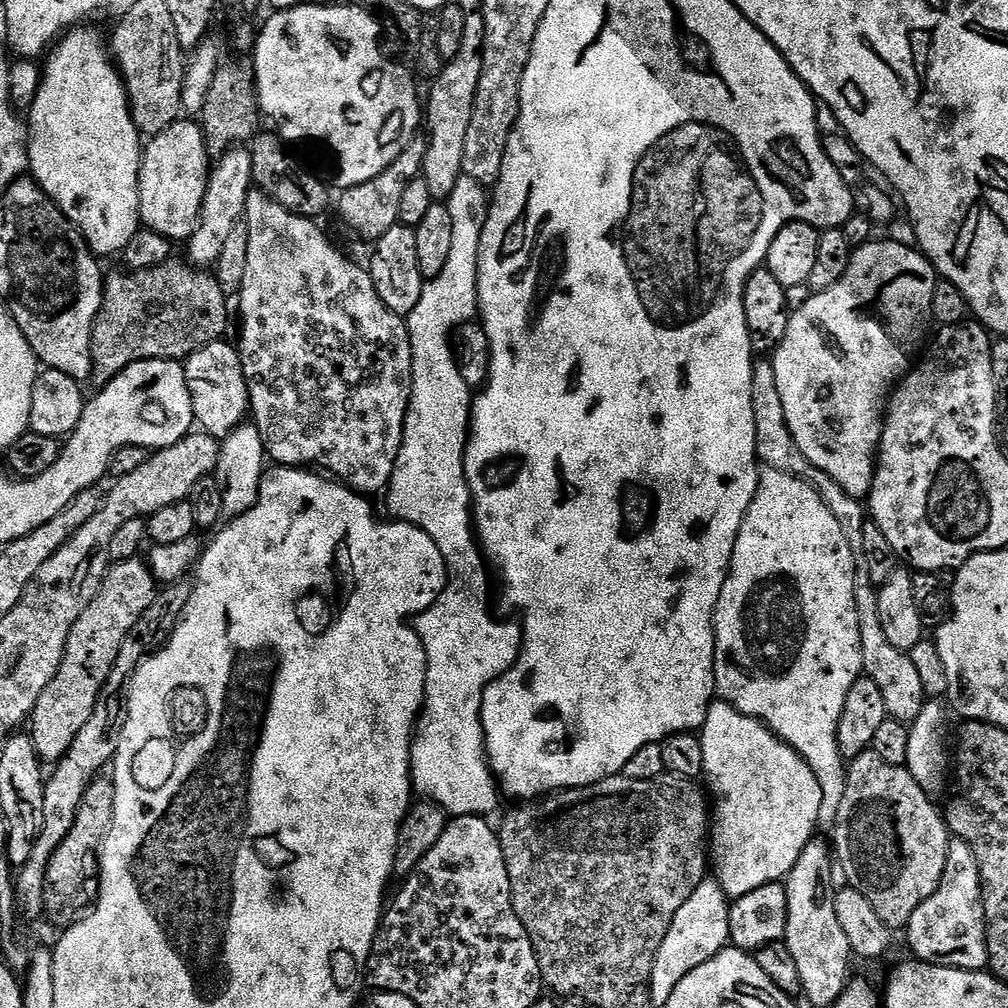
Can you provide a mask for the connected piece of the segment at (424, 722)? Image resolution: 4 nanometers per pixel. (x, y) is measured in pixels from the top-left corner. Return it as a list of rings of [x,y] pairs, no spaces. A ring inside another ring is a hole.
[[[463,175],[458,178],[458,186],[454,186],[454,194],[447,198],[447,206],[450,210],[450,218],[454,221],[454,239],[450,242],[450,254],[446,257],[446,266],[442,274],[438,274],[434,279],[427,281],[422,290],[422,298],[418,298],[418,306],[406,317],[408,326],[408,337],[412,347],[412,400],[408,403],[408,417],[404,423],[404,437],[402,446],[398,450],[396,465],[392,471],[392,480],[386,489],[388,496],[388,508],[393,512],[397,521],[405,524],[418,526],[442,550],[442,558],[448,567],[448,581],[442,590],[442,594],[435,602],[424,612],[415,617],[414,627],[422,646],[426,650],[428,659],[428,669],[426,670],[426,686],[424,687],[424,707],[420,709],[420,719],[416,721],[414,735],[412,737],[412,787],[417,793],[420,792],[425,801],[438,804],[445,812],[453,817],[457,816],[482,816],[487,817],[488,812],[496,808],[496,796],[498,797],[498,785],[496,777],[493,776],[491,767],[486,755],[486,745],[484,742],[484,723],[480,720],[480,707],[484,704],[484,689],[489,684],[493,684],[499,676],[506,670],[510,670],[520,657],[520,645],[524,642],[524,633],[519,623],[511,624],[508,620],[495,620],[492,612],[488,609],[488,572],[485,557],[482,555],[482,549],[478,543],[478,537],[474,531],[474,513],[472,511],[472,492],[468,489],[468,479],[464,473],[464,451],[468,445],[470,435],[470,413],[474,403],[473,393],[469,386],[463,381],[461,367],[458,363],[457,353],[454,351],[454,333],[457,327],[468,321],[475,321],[478,316],[478,250],[480,249],[480,239],[482,230],[488,221],[488,206],[490,203],[490,192],[483,184],[479,184],[474,178]]]

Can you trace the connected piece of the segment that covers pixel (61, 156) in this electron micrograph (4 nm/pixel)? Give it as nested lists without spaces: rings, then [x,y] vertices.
[[[77,26],[64,33],[62,39],[51,49],[47,57],[48,65],[45,63],[42,68],[42,79],[36,97],[27,109],[26,123],[28,126],[28,167],[31,179],[36,185],[54,201],[62,210],[64,217],[73,224],[74,227],[84,235],[88,241],[89,248],[97,257],[112,256],[123,253],[126,242],[134,238],[134,234],[141,228],[140,222],[140,199],[138,198],[138,186],[140,185],[140,158],[142,155],[142,133],[137,128],[132,117],[132,106],[128,99],[128,90],[124,86],[124,77],[120,74],[120,69],[114,63],[109,45],[100,37],[100,32],[96,28],[89,26]]]

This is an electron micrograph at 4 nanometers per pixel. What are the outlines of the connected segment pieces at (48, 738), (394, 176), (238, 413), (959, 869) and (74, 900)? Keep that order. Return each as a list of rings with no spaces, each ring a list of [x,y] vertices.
[[[143,559],[122,560],[111,567],[78,622],[74,622],[58,674],[54,674],[50,686],[42,690],[42,698],[38,698],[30,717],[32,741],[41,761],[48,766],[63,758],[66,750],[70,750],[70,742],[78,738],[78,730],[82,730],[90,714],[94,714],[98,694],[102,686],[106,686],[106,678],[110,678],[114,658],[118,658],[126,634],[130,634],[134,622],[146,614],[158,591],[158,582]]]
[[[424,138],[411,140],[390,162],[390,166],[378,178],[370,178],[370,182],[362,182],[353,188],[345,188],[339,193],[340,195],[340,216],[361,236],[364,240],[375,242],[386,234],[399,221],[398,205],[402,203],[402,194],[406,186],[410,186],[412,180],[417,179],[424,171],[424,159],[428,141]]]
[[[222,338],[208,343],[187,358],[184,362],[184,373],[191,394],[195,423],[211,436],[223,440],[237,425],[243,423],[251,407],[239,349]]]
[[[949,839],[946,854],[946,868],[938,888],[914,914],[910,914],[906,925],[908,944],[917,961],[925,964],[937,964],[943,968],[961,968],[967,972],[982,972],[988,968],[988,935],[984,921],[984,887],[980,884],[980,867],[974,858],[974,850],[964,840]]]
[[[97,778],[86,794],[82,794],[82,806],[78,806],[76,811],[74,827],[70,829],[70,834],[66,834],[66,840],[58,846],[58,850],[54,850],[54,858],[50,858],[46,870],[46,912],[57,925],[71,925],[78,914],[83,913],[99,896],[100,847],[108,837],[113,818],[114,786],[111,779]]]

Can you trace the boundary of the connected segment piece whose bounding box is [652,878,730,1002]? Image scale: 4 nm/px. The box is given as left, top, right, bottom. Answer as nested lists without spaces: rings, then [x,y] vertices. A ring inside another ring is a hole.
[[[705,878],[694,890],[694,894],[690,894],[690,898],[682,902],[682,910],[674,914],[674,922],[670,922],[670,930],[658,950],[652,967],[653,1001],[666,1002],[674,986],[678,986],[678,982],[682,982],[682,978],[686,978],[690,970],[702,966],[707,960],[729,947],[729,907],[730,897],[725,894],[722,886],[714,878]]]

